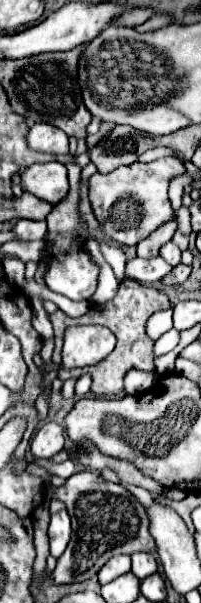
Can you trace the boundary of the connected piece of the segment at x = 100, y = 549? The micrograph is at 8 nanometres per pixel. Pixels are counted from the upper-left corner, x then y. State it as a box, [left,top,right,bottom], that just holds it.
[51,470,155,584]

